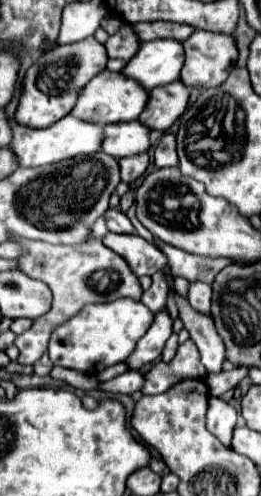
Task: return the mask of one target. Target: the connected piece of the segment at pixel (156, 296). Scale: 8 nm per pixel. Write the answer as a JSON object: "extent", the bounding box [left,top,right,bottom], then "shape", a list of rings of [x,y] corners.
{"extent":[141,270,167,312],"shape":[[[159,270],[159,274],[155,272],[155,274],[151,276],[151,280],[153,280],[153,284],[151,284],[149,290],[143,292],[141,300],[147,304],[147,308],[149,308],[151,312],[157,312],[157,310],[165,308],[165,298],[167,298],[167,274],[165,274],[163,270]]]}

